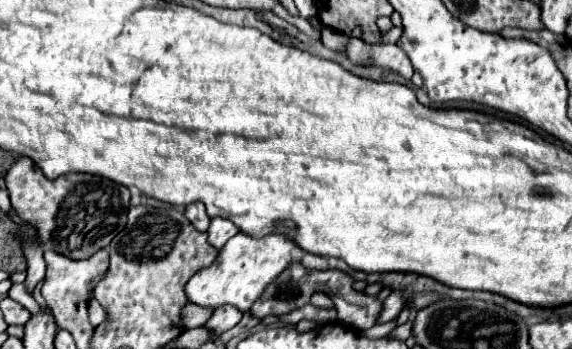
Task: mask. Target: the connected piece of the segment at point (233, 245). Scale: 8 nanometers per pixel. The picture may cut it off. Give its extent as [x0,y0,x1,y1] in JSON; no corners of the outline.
[188,232,296,312]

